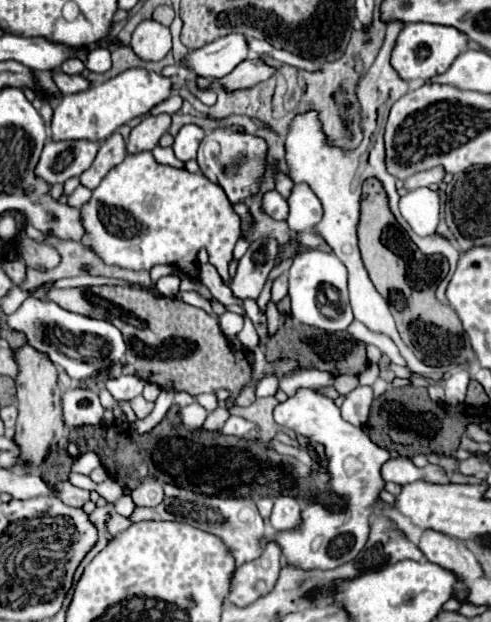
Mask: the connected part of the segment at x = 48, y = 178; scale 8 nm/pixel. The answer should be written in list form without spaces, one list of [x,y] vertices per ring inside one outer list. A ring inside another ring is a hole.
[[[65,140],[65,142],[45,142],[39,164],[35,168],[35,176],[47,184],[63,184],[65,180],[79,176],[87,170],[95,154],[99,150],[99,142],[89,140]]]

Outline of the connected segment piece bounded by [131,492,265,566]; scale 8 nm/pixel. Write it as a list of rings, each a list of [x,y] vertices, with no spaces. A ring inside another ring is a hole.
[[[185,492],[179,498],[169,498],[169,502],[163,502],[157,508],[137,508],[131,516],[131,522],[143,522],[143,520],[185,522],[199,530],[215,534],[217,538],[221,538],[221,542],[227,546],[227,550],[235,558],[235,566],[251,562],[263,554],[263,544],[261,544],[265,536],[263,518],[259,516],[257,506],[249,496],[247,498],[219,498],[219,496]]]

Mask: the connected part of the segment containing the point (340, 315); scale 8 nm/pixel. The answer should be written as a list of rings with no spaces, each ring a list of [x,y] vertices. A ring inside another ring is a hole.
[[[309,250],[295,256],[289,270],[291,314],[301,324],[321,328],[327,332],[347,330],[353,322],[353,312],[347,296],[347,270],[333,252]]]

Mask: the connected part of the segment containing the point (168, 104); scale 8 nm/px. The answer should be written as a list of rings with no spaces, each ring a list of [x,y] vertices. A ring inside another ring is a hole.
[[[171,94],[165,102],[157,104],[157,106],[155,106],[155,108],[153,108],[148,115],[157,116],[158,114],[175,114],[175,112],[181,108],[181,104],[183,104],[181,96],[179,96],[179,94]]]

